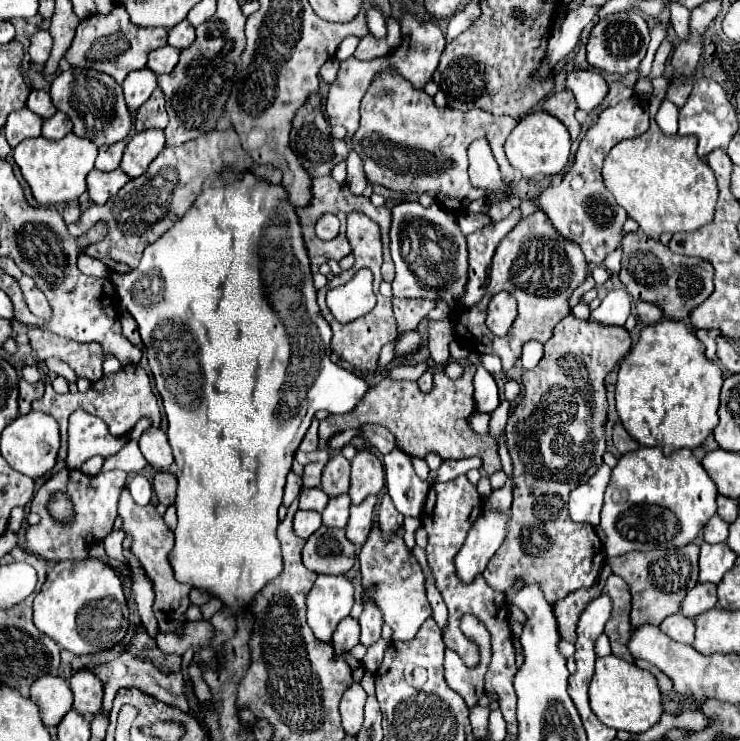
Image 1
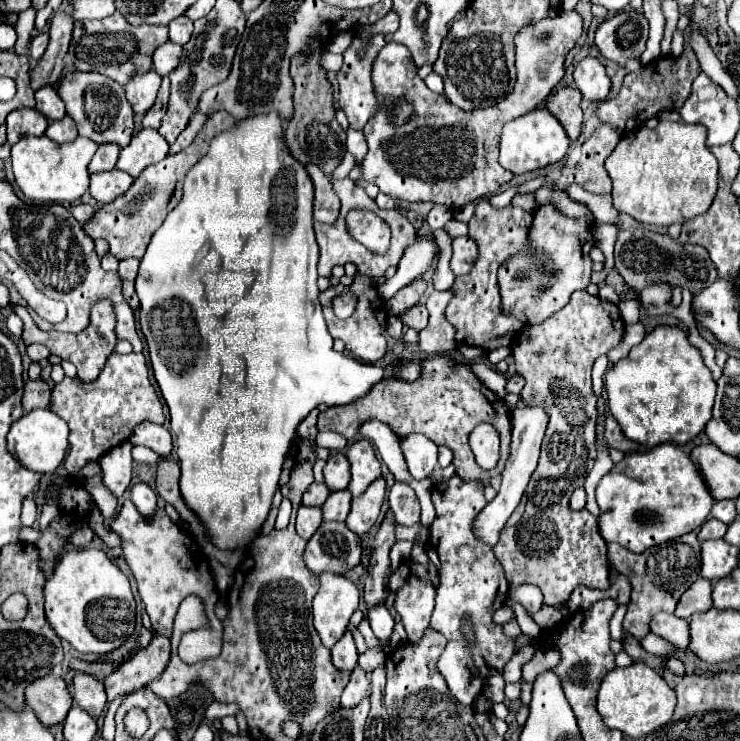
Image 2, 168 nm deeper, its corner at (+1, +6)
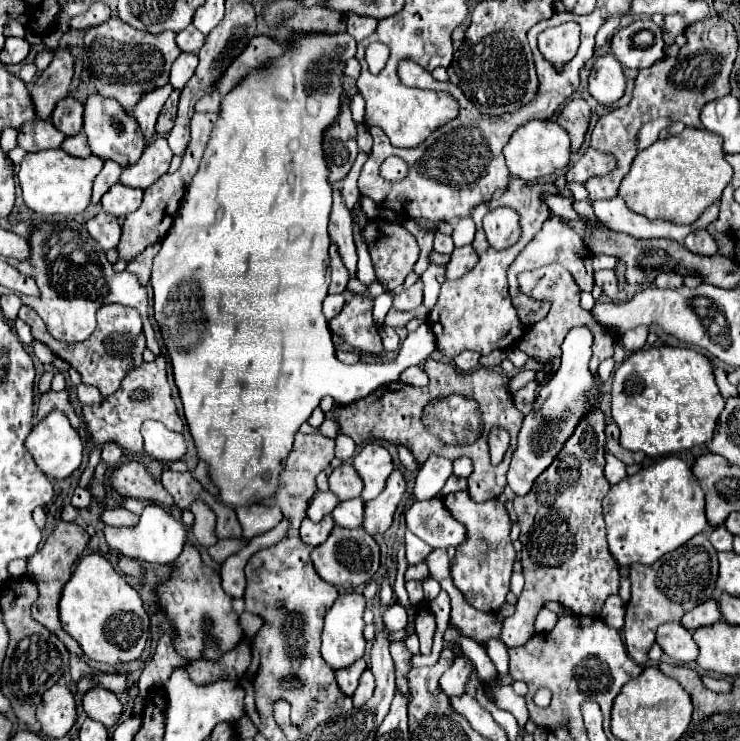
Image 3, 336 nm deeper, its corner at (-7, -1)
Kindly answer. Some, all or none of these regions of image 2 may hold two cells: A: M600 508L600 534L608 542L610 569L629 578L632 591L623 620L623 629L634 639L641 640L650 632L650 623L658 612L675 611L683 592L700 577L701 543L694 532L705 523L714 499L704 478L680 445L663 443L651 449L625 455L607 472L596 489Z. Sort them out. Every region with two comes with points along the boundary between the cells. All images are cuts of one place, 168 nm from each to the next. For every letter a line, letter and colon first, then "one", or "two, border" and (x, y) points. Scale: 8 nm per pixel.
A: two, border (693, 532), (688, 531), (640, 552), (631, 551), (615, 541), (608, 543)

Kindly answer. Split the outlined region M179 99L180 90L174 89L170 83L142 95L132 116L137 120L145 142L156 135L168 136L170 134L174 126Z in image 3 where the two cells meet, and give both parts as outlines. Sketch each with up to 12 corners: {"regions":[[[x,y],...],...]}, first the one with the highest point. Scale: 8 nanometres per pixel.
{"regions":[[[174,87],[142,95],[133,110],[144,140],[156,136],[156,122]],[[174,89],[156,122],[156,134],[168,136],[174,126],[180,90]]]}

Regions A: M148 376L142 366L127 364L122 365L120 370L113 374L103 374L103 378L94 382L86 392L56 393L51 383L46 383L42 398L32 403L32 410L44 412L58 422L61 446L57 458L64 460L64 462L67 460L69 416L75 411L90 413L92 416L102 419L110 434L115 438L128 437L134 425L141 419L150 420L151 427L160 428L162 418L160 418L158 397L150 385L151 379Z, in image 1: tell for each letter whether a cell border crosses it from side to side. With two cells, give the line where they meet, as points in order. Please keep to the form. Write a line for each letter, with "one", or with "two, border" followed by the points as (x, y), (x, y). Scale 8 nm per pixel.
A: one

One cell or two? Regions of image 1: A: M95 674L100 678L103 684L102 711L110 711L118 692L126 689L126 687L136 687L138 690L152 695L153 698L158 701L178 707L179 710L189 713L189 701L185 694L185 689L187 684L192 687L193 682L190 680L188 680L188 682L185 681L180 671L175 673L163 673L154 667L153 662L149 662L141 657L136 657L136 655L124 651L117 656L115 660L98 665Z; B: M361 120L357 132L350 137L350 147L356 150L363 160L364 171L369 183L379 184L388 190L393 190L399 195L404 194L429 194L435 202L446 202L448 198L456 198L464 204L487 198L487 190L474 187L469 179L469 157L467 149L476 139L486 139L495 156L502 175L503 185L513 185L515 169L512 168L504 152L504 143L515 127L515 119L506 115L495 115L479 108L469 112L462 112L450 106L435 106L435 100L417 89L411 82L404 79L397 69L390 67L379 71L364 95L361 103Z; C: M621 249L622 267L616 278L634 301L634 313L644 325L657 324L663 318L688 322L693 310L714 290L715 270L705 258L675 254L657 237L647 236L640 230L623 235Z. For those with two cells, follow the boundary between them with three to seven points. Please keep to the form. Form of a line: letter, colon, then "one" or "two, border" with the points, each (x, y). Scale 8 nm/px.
A: one
B: one
C: two, border (634, 302), (637, 300), (654, 302), (662, 311), (664, 317)

